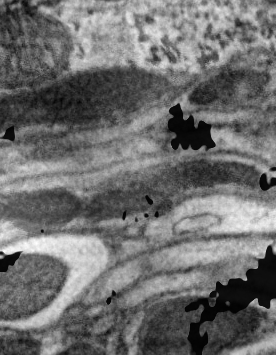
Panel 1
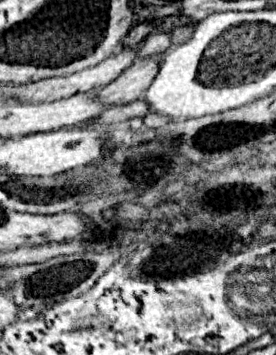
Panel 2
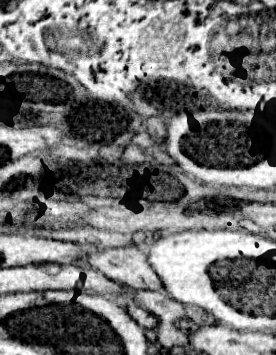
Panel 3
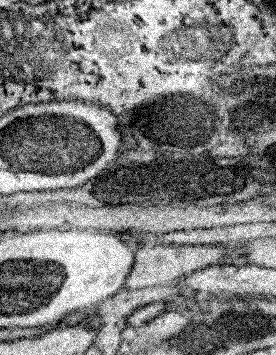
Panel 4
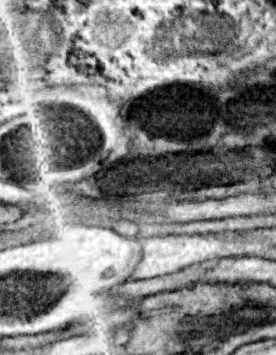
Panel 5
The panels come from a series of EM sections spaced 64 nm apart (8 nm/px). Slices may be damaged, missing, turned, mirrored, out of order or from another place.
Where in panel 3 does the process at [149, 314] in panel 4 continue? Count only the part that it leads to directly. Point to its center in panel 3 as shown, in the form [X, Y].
[142, 319]

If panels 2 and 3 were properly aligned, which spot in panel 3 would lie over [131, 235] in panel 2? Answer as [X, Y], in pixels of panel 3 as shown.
[122, 121]

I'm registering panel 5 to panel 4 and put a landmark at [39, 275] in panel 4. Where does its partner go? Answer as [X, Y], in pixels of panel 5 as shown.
[41, 283]

